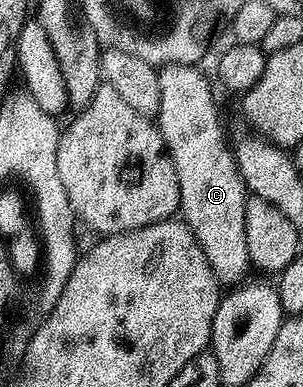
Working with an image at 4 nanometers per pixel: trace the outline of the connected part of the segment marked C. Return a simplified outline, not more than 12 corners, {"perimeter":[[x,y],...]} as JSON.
{"perimeter":[[202,67],[158,69],[179,212],[215,279],[253,265],[248,191]]}

